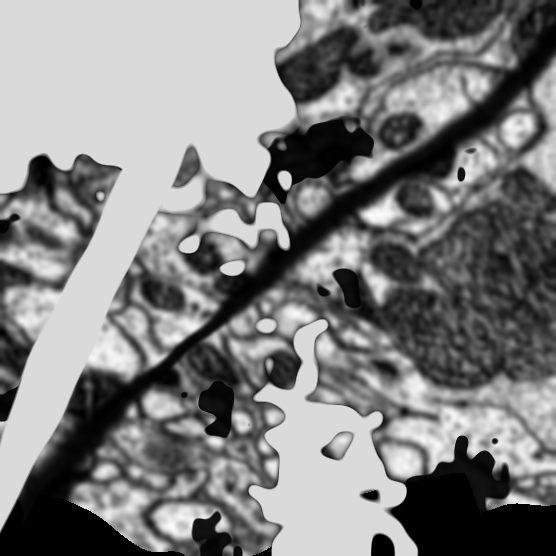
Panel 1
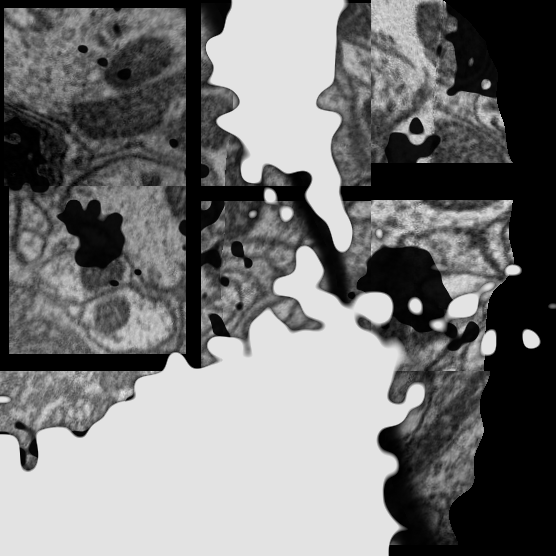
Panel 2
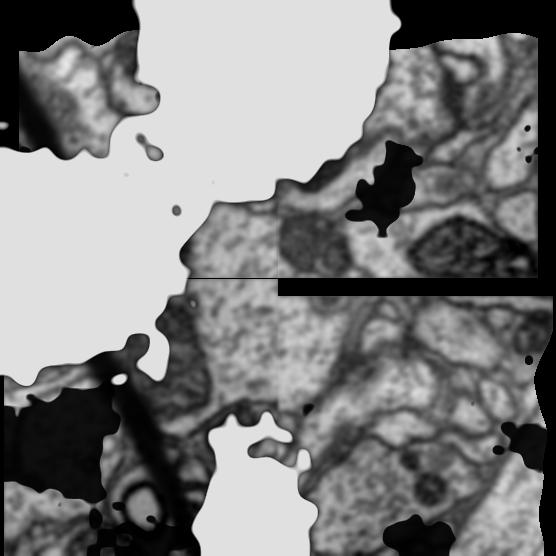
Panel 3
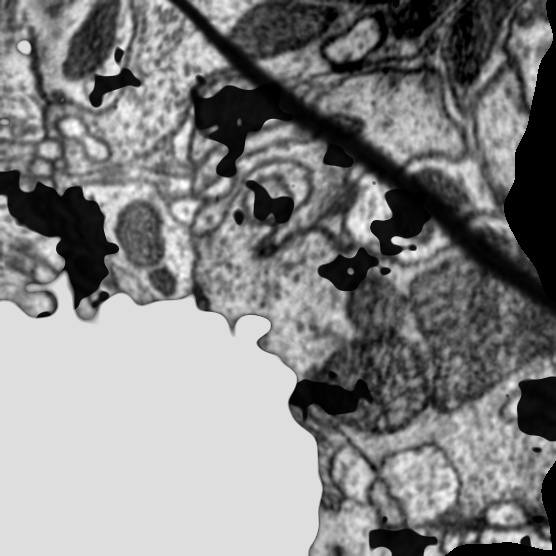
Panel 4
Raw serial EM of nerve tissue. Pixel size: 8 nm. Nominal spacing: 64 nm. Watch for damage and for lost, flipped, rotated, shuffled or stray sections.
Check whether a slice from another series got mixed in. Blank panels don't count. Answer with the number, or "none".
3

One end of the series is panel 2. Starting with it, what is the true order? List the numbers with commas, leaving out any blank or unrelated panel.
2, 1, 4

